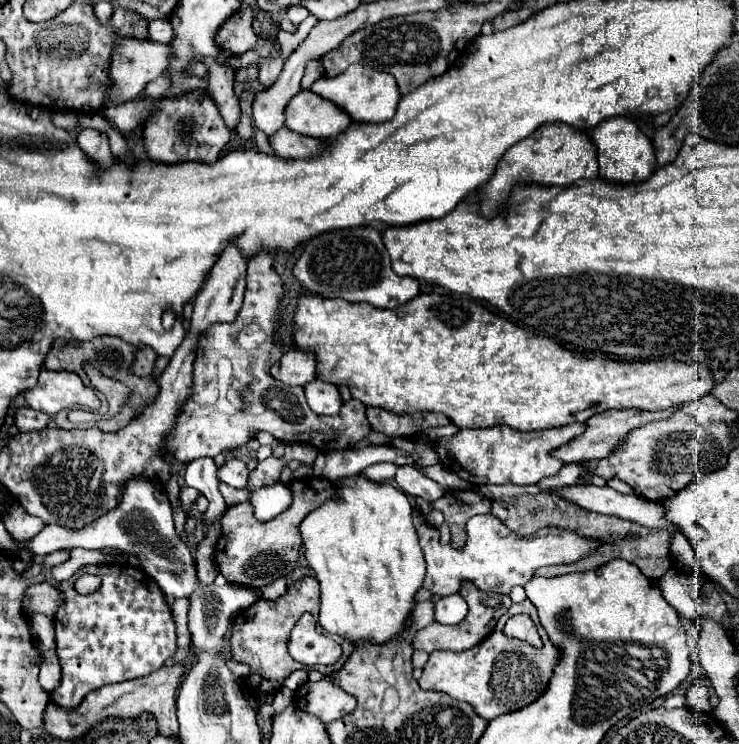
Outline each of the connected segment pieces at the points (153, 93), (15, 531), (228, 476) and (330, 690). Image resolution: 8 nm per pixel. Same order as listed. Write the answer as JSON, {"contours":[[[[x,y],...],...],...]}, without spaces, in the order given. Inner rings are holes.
{"contours":[[[[162,74],[162,76],[158,76],[156,80],[152,80],[152,82],[146,84],[144,94],[150,96],[150,98],[160,98],[160,96],[164,96],[164,94],[168,92],[168,88],[170,88],[170,80]]],[[[14,504],[12,508],[8,508],[8,516],[4,516],[2,522],[16,540],[28,540],[28,538],[36,536],[38,530],[44,528],[44,522],[40,518],[34,518],[32,514],[28,514],[20,504]]],[[[230,458],[220,466],[220,482],[232,488],[246,488],[248,484],[248,468],[244,460]]],[[[322,678],[320,682],[308,684],[304,712],[320,718],[322,722],[338,720],[348,712],[352,712],[354,706],[356,706],[356,698],[336,688],[334,684],[330,684],[326,678]]]]}

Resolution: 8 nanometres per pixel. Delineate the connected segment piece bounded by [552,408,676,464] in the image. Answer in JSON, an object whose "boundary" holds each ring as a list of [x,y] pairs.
{"boundary":[[[668,408],[668,410],[660,410],[660,412],[644,412],[644,410],[608,410],[608,412],[602,412],[598,416],[592,416],[592,420],[586,422],[586,430],[570,440],[568,444],[552,450],[552,456],[556,456],[558,460],[562,460],[564,464],[568,462],[582,462],[582,460],[594,460],[594,458],[604,458],[612,452],[612,448],[634,428],[642,426],[642,424],[648,424],[652,420],[664,420],[668,418],[676,408]]]}

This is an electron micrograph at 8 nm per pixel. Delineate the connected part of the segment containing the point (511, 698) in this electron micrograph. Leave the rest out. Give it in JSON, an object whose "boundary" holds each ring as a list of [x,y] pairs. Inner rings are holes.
{"boundary":[[[524,600],[520,604],[512,604],[510,610],[504,616],[500,616],[492,634],[478,646],[464,650],[464,652],[452,652],[452,650],[432,652],[422,670],[422,678],[418,684],[424,690],[440,690],[440,692],[450,694],[456,700],[468,702],[474,706],[474,710],[482,718],[494,720],[496,716],[520,710],[520,708],[532,704],[534,700],[538,700],[546,692],[550,676],[552,676],[556,664],[560,662],[560,658],[562,658],[560,650],[554,648],[546,630],[540,626],[536,608],[530,604],[530,600]],[[514,614],[528,614],[534,620],[534,624],[538,626],[538,632],[544,640],[544,656],[542,656],[542,650],[530,646],[524,640],[508,638],[502,632],[504,622]]]}

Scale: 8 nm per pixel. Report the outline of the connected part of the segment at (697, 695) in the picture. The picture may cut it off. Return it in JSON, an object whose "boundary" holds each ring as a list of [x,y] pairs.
{"boundary":[[[696,680],[694,686],[686,692],[686,696],[688,696],[687,708],[698,713],[712,713],[713,708],[708,702],[708,694],[710,694],[710,686],[704,680]]]}

